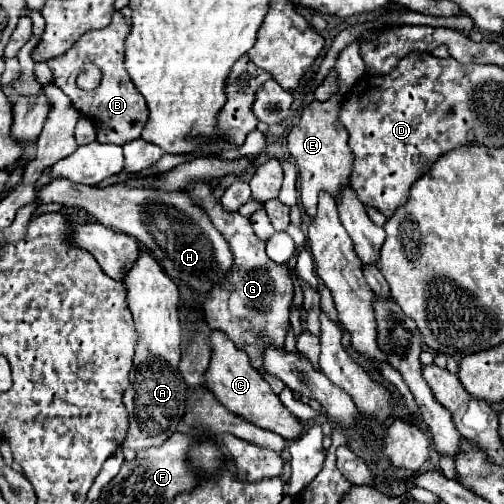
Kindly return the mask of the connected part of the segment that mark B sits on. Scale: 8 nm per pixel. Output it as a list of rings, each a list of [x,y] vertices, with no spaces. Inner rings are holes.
[[[116,12],[112,22],[106,28],[88,30],[86,34],[80,36],[78,42],[72,44],[72,48],[66,54],[48,62],[50,70],[56,76],[56,86],[72,100],[76,110],[84,112],[84,116],[92,120],[92,124],[96,126],[96,140],[102,144],[112,142],[112,144],[120,146],[120,144],[140,138],[142,126],[146,124],[146,118],[148,118],[146,100],[136,90],[134,82],[130,80],[130,76],[124,68],[124,40],[128,34],[130,34],[130,26],[126,24],[124,16],[120,12]],[[86,62],[96,64],[104,74],[100,86],[92,92],[80,90],[76,86],[76,76]]]

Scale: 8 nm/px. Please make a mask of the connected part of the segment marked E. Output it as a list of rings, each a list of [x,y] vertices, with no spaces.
[[[330,96],[326,102],[314,102],[304,108],[302,118],[298,122],[298,130],[290,130],[288,134],[288,152],[294,158],[300,170],[300,200],[302,208],[310,218],[316,216],[318,194],[328,192],[334,200],[340,198],[342,190],[350,186],[352,176],[352,160],[354,154],[348,146],[348,132],[338,122],[340,96]]]

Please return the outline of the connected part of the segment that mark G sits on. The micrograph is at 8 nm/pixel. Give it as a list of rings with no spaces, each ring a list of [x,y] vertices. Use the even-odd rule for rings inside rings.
[[[190,182],[184,190],[190,194],[190,200],[208,214],[210,222],[224,236],[234,256],[234,264],[226,272],[226,282],[214,284],[212,292],[206,294],[204,312],[206,312],[208,326],[212,330],[224,332],[238,350],[244,350],[250,356],[250,362],[254,364],[254,368],[258,372],[264,372],[264,378],[270,384],[270,388],[276,394],[280,394],[286,388],[286,384],[264,370],[262,348],[264,344],[270,344],[278,350],[286,350],[284,340],[290,330],[290,304],[294,296],[294,282],[290,278],[290,268],[288,264],[276,264],[266,256],[266,250],[264,250],[266,242],[262,242],[254,234],[250,220],[238,212],[224,210],[220,204],[220,198],[214,194],[208,182]]]

